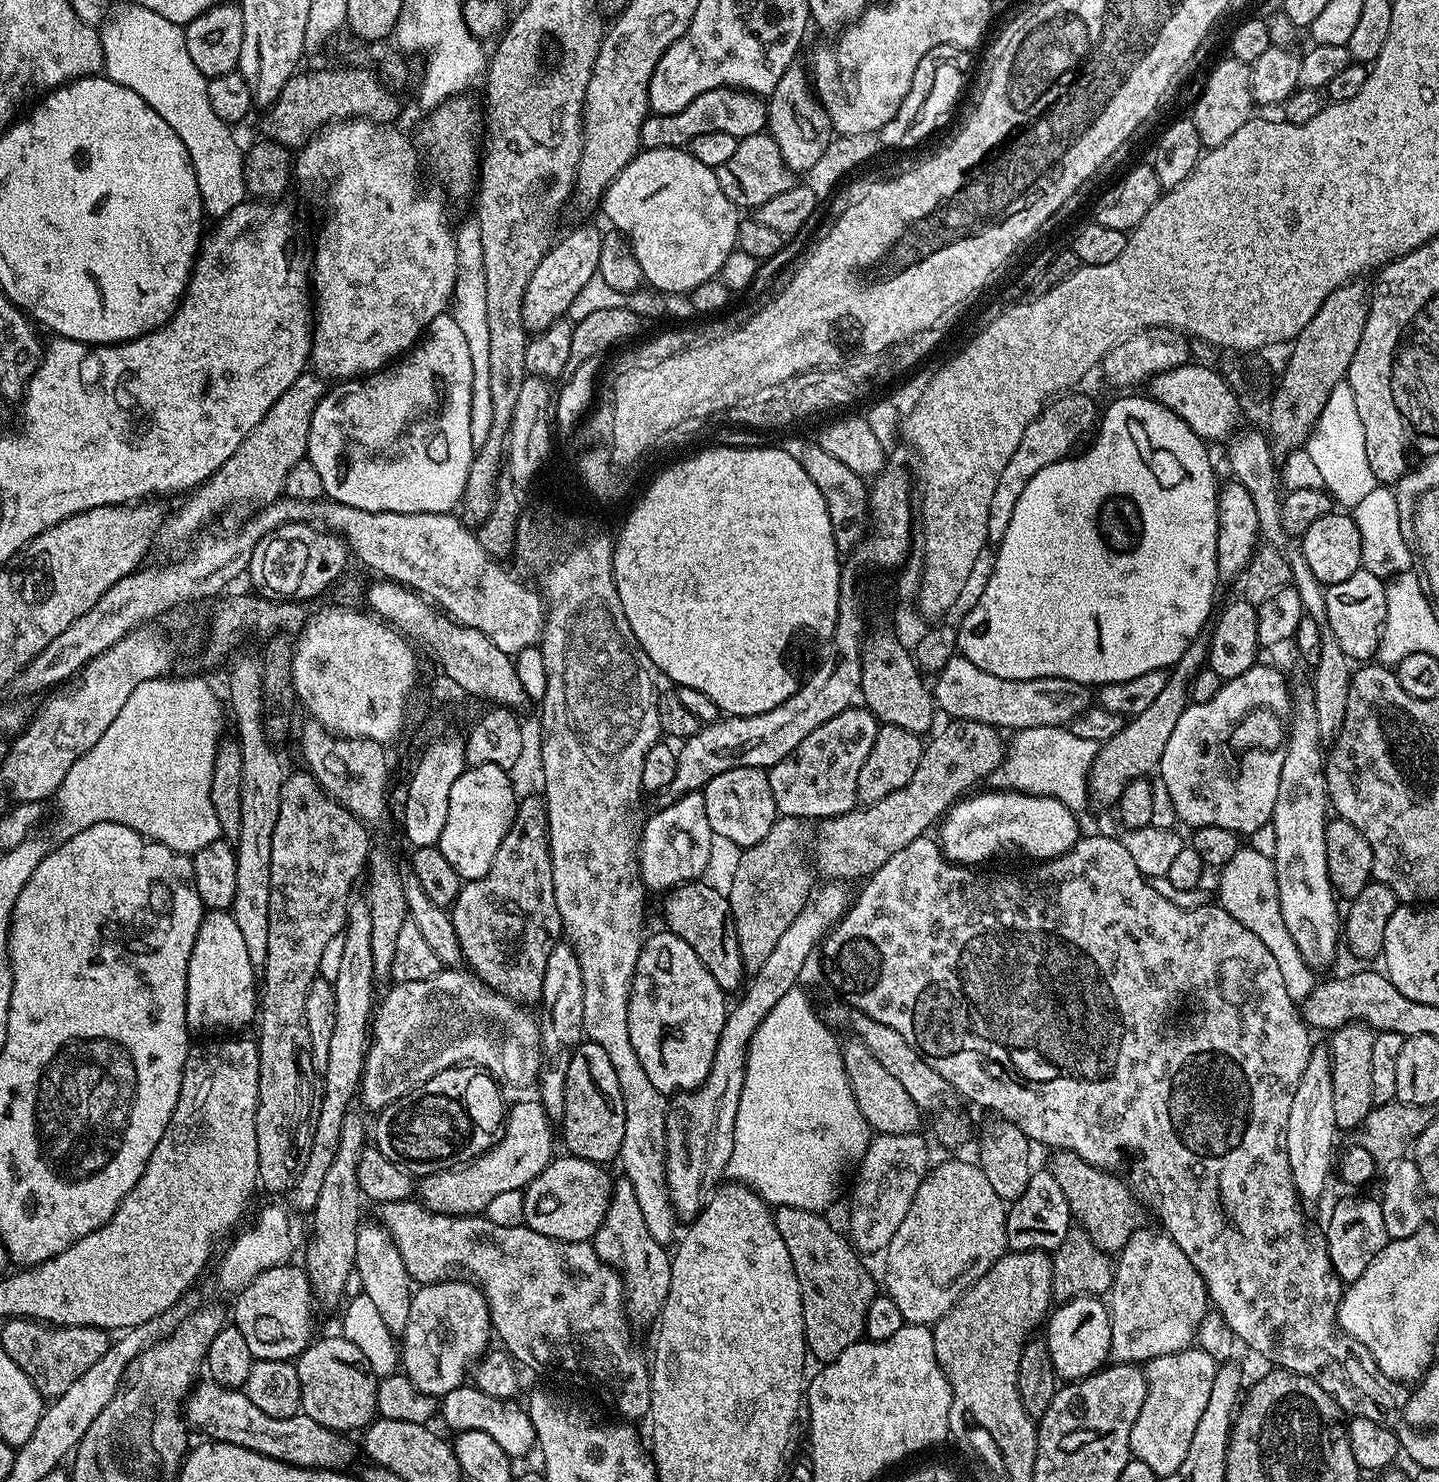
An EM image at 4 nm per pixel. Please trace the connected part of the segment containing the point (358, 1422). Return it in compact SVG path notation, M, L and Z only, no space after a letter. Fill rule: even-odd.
M344 1335L324 1336L321 1340L313 1339L308 1348L295 1358L294 1363L298 1370L298 1382L302 1382L301 1413L314 1418L318 1426L326 1426L331 1432L353 1434L352 1432L356 1431L359 1433L377 1419L376 1385L378 1378L370 1370L366 1358L362 1358L362 1350L358 1350L358 1346L354 1346L354 1342L350 1342Z

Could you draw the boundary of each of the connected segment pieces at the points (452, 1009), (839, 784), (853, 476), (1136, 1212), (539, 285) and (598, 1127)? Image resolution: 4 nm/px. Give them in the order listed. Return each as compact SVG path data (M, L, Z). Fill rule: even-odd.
M441 970L435 976L419 980L418 982L393 983L392 989L379 1001L378 1007L374 1012L374 1021L370 1026L370 1045L368 1048L368 1057L364 1060L364 1077L360 1080L361 1089L359 1097L363 1100L366 1107L372 1111L372 1114L379 1113L380 1109L390 1106L395 1100L400 1100L403 1096L409 1096L416 1088L421 1088L434 1074L438 1074L447 1068L457 1066L479 1066L494 1077L501 1085L509 1084L512 1088L528 1088L537 1083L540 1075L540 1021L535 1015L531 1016L529 1009L525 1005L517 1004L510 996L502 996L498 992L492 991L487 984L479 979L473 978L467 971L456 972L460 970Z
M853 706L830 718L830 722L822 722L818 730L806 734L782 762L767 769L770 794L774 794L777 813L796 816L805 822L823 822L857 807L858 774L874 746L879 729L880 724L873 712L863 706Z
M815 439L783 441L782 447L786 454L790 454L790 458L794 458L798 462L798 466L802 466L802 470L806 470L806 474L810 474L810 479L814 481L814 486L818 486L822 498L826 498L826 510L830 514L830 526L834 530L836 551L847 554L851 548L859 549L870 524L869 485L866 483L865 477L850 470L850 466L838 462L838 458L826 454L826 450L822 450L822 446Z
M1056 1150L1051 1153L1050 1171L1062 1186L1062 1194L1066 1194L1066 1202L1070 1206L1073 1217L1079 1227L1086 1229L1090 1238L1103 1252L1119 1254L1128 1244L1132 1233L1141 1227L1140 1208L1133 1189L1127 1183L1119 1180L1119 1175L1111 1171L1095 1168L1073 1152Z
M580 228L569 236L561 235L548 249L542 262L534 266L534 274L530 274L530 282L522 300L522 322L529 333L544 332L555 320L565 319L582 286L598 275L602 254L601 235L601 229L596 228Z
M582 1042L572 1049L570 1070L566 1070L562 1127L567 1155L605 1166L619 1157L622 1138L626 1135L626 1106L622 1102L618 1074L614 1074L614 1066L602 1046Z

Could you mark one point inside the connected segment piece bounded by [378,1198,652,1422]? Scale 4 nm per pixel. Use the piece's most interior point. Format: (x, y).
(554, 1304)

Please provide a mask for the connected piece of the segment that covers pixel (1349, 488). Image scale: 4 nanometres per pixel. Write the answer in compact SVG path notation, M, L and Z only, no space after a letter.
M1334 394L1326 402L1318 422L1313 426L1306 445L1314 466L1322 474L1322 482L1329 496L1343 509L1350 510L1378 487L1377 473L1370 470L1366 456L1366 440L1362 420L1354 398L1350 394Z

